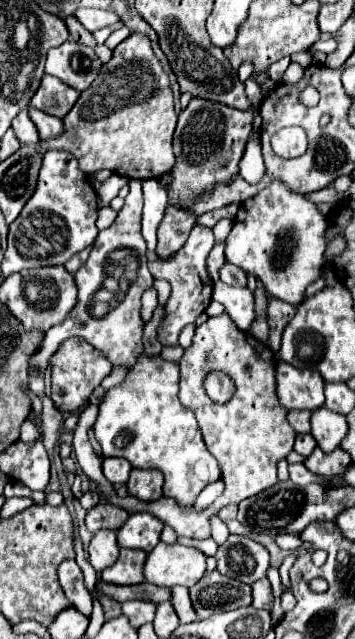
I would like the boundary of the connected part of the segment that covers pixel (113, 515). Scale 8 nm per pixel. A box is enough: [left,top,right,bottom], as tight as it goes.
[85,502,129,532]

